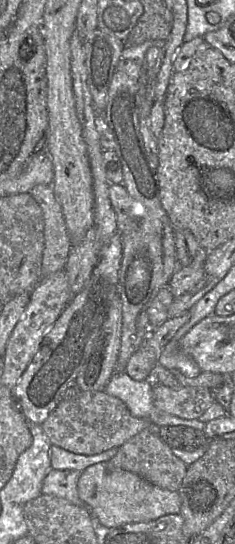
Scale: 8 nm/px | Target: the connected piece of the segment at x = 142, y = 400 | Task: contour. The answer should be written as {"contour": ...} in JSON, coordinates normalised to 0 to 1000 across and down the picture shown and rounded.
{"contour":[[[528,678],[481,688],[443,721],[523,737],[566,767],[626,770],[677,785],[796,783],[855,792],[872,789],[872,778],[847,770],[774,770],[677,754],[651,741],[647,710],[647,699],[570,699]]]}

